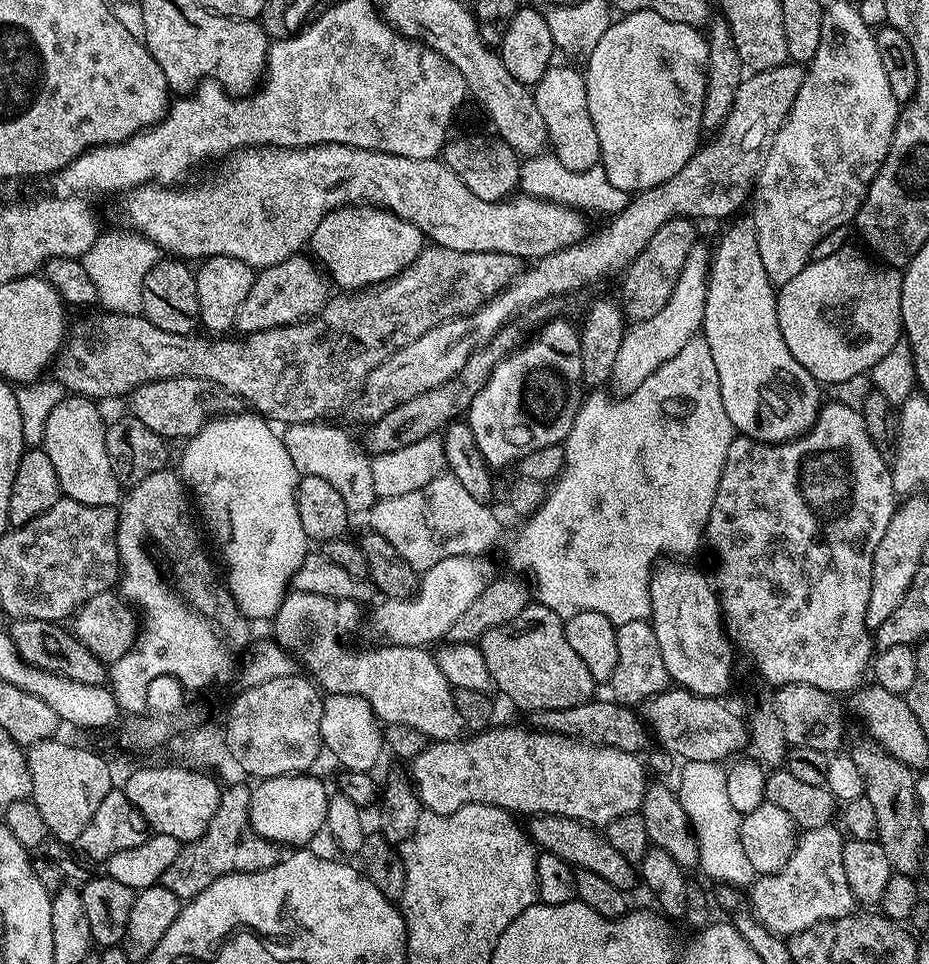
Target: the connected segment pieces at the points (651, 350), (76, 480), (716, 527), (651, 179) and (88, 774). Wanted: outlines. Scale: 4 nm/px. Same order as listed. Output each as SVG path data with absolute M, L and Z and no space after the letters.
M696 243L690 250L690 258L686 258L686 266L682 266L682 274L678 274L678 283L674 286L674 294L666 301L666 306L658 310L646 322L632 324L625 331L622 338L622 346L618 350L618 358L614 362L610 388L613 388L617 397L623 398L630 393L636 392L654 370L658 370L690 338L694 338L704 327L704 315L706 314L706 290L708 289L708 261L710 259L709 249L703 248L703 243Z
M68 394L50 412L42 447L58 473L61 493L67 499L82 502L86 506L110 508L119 505L122 486L114 474L114 466L106 450L108 429L100 408L101 405L89 397Z
M835 402L825 403L816 416L816 424L809 432L803 432L801 436L795 436L781 444L763 444L742 435L737 435L730 442L730 450L726 450L726 466L722 466L722 478L718 482L714 506L710 510L710 518L706 525L706 544L716 551L716 560L720 563L714 580L718 585L722 623L728 638L739 651L741 648L760 667L761 674L772 686L805 684L823 692L852 694L865 683L874 659L874 636L866 626L872 555L874 550L878 550L878 542L882 542L882 534L886 534L886 526L890 526L890 518L896 513L897 507L898 497L892 485L889 461L885 453L877 450L874 442L870 442L863 415L850 410L850 406L842 406Z
M650 10L629 12L608 25L606 34L598 38L598 46L587 53L588 69L583 69L582 75L586 86L586 106L590 106L590 118L594 118L594 131L598 133L600 147L600 164L606 172L611 185L629 194L645 192L678 174L686 162L702 143L702 102L706 94L706 78L708 77L708 38L700 28L695 28L682 22L670 22L670 18L662 18L662 14L654 14Z
M60 739L44 740L27 749L32 783L30 798L42 813L49 837L72 846L82 838L82 830L90 826L90 818L94 818L102 798L113 792L114 784L111 766L98 753Z

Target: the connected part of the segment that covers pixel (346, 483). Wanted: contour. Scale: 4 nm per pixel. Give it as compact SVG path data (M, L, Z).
M332 422L289 424L283 429L282 439L286 454L290 454L290 462L294 462L297 473L300 476L326 478L326 482L330 482L330 486L342 494L342 502L346 502L349 513L367 513L376 503L378 497L374 490L372 461L362 451L361 445L357 441L356 445L348 437L346 429L335 428Z

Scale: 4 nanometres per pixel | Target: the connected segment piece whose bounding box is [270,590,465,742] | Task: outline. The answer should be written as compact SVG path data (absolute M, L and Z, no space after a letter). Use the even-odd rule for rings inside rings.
M289 591L275 616L270 620L272 632L276 635L273 636L275 643L295 657L302 665L303 671L325 693L334 696L338 694L360 696L372 707L377 720L385 725L414 726L414 730L418 730L432 742L457 739L465 731L465 727L462 722L462 714L458 714L458 706L454 702L454 689L442 674L435 655L427 647L411 648L410 646L381 643L380 648L364 648L359 652L356 648L347 648L340 641L340 635L351 624L359 622L360 608L361 605L354 600L335 600L326 598L322 594Z

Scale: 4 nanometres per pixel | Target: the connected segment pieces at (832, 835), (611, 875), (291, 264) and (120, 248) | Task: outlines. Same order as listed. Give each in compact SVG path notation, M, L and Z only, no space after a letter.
M832 824L804 832L796 841L790 862L786 862L780 872L752 881L750 911L756 921L774 935L787 938L815 924L853 915L857 902L852 896L850 884L846 882L846 870L842 867L845 839L845 833Z
M534 816L527 821L526 831L537 849L562 858L573 868L590 870L590 874L598 874L606 878L606 882L614 882L625 894L631 893L631 888L638 884L637 869L604 837L603 831L597 830L591 824L583 824L581 820L565 816Z
M297 254L286 258L286 262L278 262L278 266L261 268L256 272L256 280L250 286L250 294L246 294L246 302L242 302L236 328L247 334L311 320L328 305L328 288L330 289L329 277L322 271L321 265L308 254Z
M131 230L123 231L101 233L81 260L83 268L98 290L99 305L105 311L141 315L144 310L142 286L145 285L146 274L162 258L162 252L148 237Z

